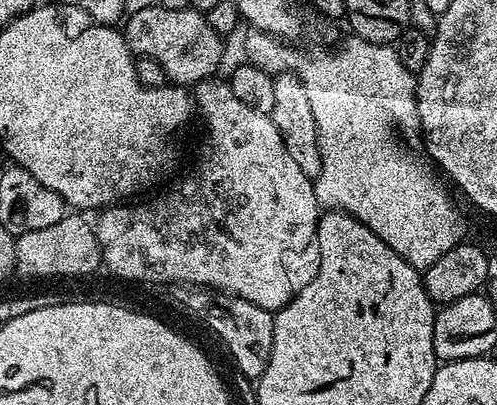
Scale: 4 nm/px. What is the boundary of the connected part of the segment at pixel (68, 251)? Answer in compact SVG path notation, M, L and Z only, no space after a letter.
M71 212L63 216L60 222L47 226L43 230L27 231L16 237L16 271L35 278L51 276L85 276L99 270L102 265L100 244L94 225L81 214Z

